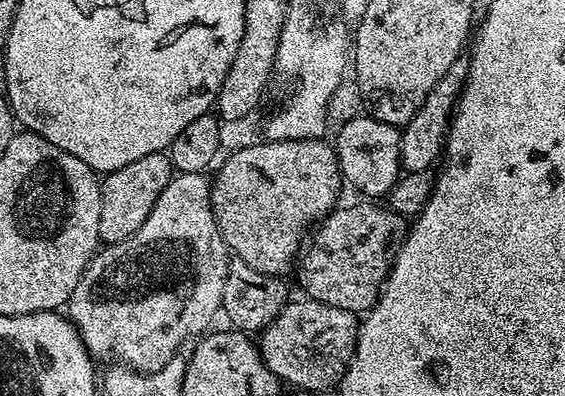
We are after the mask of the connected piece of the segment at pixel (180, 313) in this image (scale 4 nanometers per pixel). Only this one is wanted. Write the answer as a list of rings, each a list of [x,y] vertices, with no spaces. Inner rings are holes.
[[[175,173],[174,179],[168,184],[168,188],[164,188],[164,192],[160,192],[156,205],[152,207],[152,212],[148,212],[148,220],[144,220],[144,224],[140,224],[140,228],[136,228],[136,232],[132,236],[128,236],[128,240],[113,243],[109,248],[99,249],[94,257],[90,259],[90,265],[80,276],[80,284],[76,284],[76,288],[64,310],[78,330],[79,336],[82,337],[82,342],[86,345],[86,351],[90,353],[91,358],[101,360],[101,358],[114,358],[118,354],[121,359],[119,361],[129,369],[138,371],[140,374],[154,374],[164,368],[182,350],[181,346],[189,338],[194,340],[205,335],[211,329],[210,321],[216,316],[219,317],[222,309],[222,293],[224,292],[224,280],[226,279],[228,251],[220,228],[214,219],[214,209],[210,203],[212,182],[209,177],[206,177],[205,173]]]

